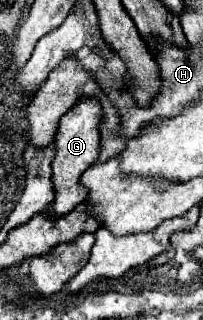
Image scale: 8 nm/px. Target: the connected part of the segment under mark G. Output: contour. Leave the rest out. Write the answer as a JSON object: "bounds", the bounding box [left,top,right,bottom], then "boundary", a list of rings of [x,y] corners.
{"bounds":[47,98,101,220],"boundary":[[[83,98],[59,122],[57,136],[53,142],[55,156],[53,156],[53,164],[51,164],[51,168],[53,168],[51,182],[55,188],[55,200],[47,210],[49,218],[53,218],[53,220],[69,214],[73,208],[77,208],[85,200],[85,188],[81,188],[79,178],[81,178],[81,172],[85,172],[85,168],[89,168],[99,156],[99,150],[97,150],[99,148],[99,130],[97,130],[99,120],[101,120],[99,102]]]}

